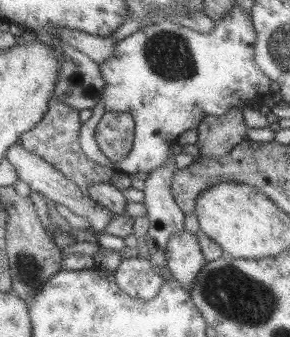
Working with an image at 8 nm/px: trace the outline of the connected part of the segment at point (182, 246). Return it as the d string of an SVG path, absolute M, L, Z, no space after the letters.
M184 229L174 233L166 243L166 251L166 269L182 285L182 289L188 291L199 269L207 263L200 251L196 234Z

